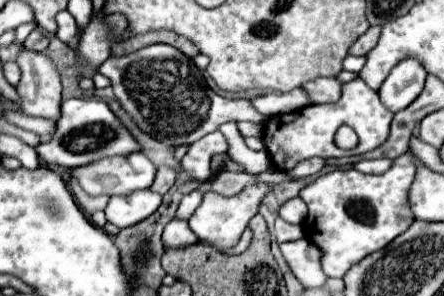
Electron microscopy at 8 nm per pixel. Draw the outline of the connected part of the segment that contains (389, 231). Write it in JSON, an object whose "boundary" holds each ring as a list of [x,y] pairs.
{"boundary":[[[406,153],[396,158],[391,169],[383,175],[363,175],[353,167],[337,168],[326,175],[317,177],[313,183],[309,183],[307,187],[299,191],[299,197],[309,207],[309,215],[303,223],[303,229],[309,231],[309,239],[319,247],[321,265],[329,277],[343,277],[363,257],[389,245],[399,233],[403,233],[415,221],[407,205],[407,193],[415,177],[415,167],[421,164],[422,162]]]}

